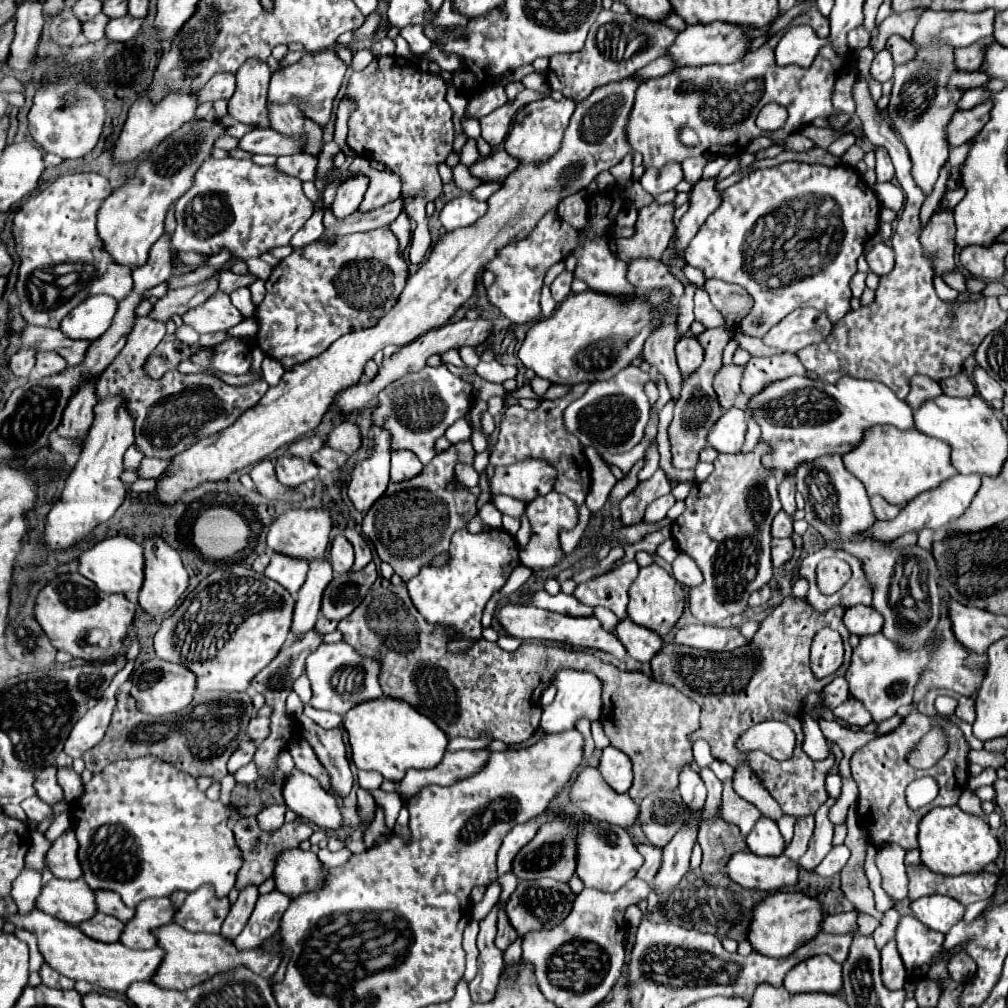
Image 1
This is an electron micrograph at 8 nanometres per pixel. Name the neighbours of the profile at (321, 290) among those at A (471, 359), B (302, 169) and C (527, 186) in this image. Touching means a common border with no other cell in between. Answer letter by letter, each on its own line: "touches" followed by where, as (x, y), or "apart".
A: apart
B: apart
C: touches (353, 330)

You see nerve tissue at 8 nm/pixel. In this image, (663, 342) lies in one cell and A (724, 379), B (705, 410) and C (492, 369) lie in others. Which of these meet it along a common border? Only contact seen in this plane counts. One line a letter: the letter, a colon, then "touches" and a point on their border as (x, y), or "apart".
A: apart
B: touches (680, 389)
C: apart

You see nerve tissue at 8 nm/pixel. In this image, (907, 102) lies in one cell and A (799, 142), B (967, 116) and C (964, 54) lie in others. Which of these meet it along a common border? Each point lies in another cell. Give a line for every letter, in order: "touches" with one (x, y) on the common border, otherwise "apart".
A: apart
B: touches (945, 128)
C: touches (954, 60)

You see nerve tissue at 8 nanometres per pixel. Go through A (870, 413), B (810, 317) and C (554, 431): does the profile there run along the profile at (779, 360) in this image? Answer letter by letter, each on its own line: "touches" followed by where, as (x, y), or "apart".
A: touches (775, 380)
B: touches (785, 351)
C: apart

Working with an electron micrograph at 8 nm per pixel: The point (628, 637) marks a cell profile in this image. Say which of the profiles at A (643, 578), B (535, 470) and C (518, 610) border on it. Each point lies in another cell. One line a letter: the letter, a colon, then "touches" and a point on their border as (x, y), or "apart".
A: touches (643, 626)
B: apart
C: touches (621, 643)

